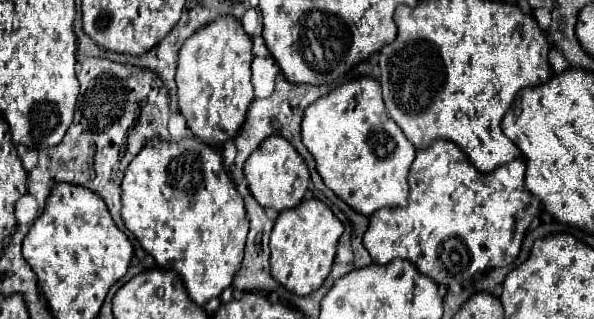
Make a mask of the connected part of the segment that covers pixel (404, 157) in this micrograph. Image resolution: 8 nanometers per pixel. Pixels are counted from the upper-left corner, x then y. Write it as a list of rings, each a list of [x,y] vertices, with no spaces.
[[[372,77],[348,81],[310,105],[302,121],[302,141],[314,155],[324,185],[354,211],[372,215],[380,207],[406,203],[408,173],[416,147],[394,121],[388,121],[380,85]]]

